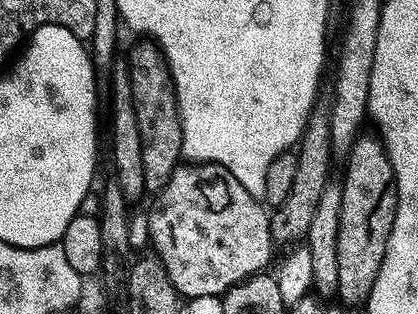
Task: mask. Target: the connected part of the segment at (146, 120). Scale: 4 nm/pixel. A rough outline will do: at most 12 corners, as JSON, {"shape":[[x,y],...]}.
{"shape":[[162,49],[128,56],[146,191],[183,163],[182,111]]}

